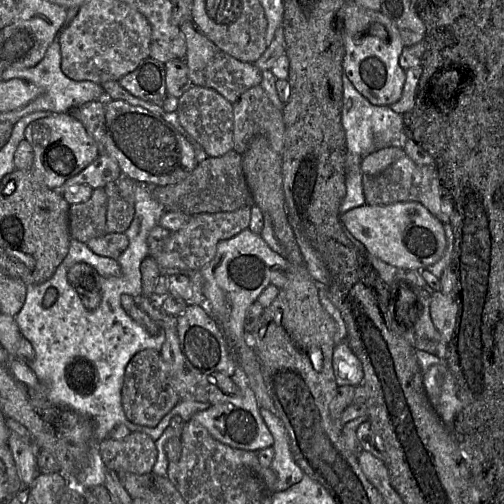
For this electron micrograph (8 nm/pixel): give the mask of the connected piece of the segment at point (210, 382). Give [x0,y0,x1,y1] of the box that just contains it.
[122,326,240,427]

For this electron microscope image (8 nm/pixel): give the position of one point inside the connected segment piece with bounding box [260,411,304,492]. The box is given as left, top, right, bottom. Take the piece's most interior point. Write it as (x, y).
(288, 473)

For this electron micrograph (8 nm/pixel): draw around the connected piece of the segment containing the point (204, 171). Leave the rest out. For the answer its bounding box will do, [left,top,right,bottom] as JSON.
[153,149,254,215]

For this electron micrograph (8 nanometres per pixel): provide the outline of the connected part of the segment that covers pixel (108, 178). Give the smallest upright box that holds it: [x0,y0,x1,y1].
[58,155,122,193]

